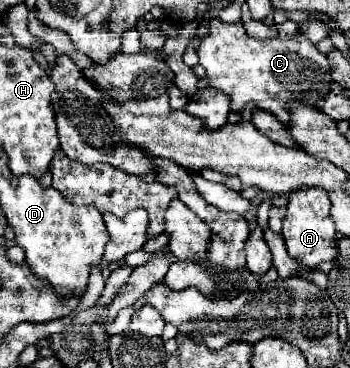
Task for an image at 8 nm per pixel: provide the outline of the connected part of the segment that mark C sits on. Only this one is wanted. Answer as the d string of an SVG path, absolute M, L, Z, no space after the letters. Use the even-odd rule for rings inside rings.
M221 19L209 21L209 35L201 41L199 63L207 71L209 85L227 93L233 99L233 111L241 111L245 103L255 103L259 109L269 111L281 123L289 121L285 111L287 101L303 101L317 105L331 87L331 67L327 57L299 33L295 39L267 39L259 41L249 37L241 23L223 23Z

